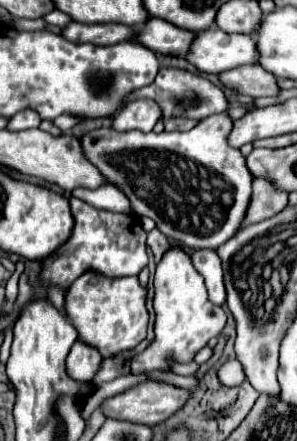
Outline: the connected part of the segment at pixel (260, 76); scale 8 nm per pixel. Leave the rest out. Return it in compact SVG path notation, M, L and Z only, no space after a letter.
M253 64L253 66L239 66L233 70L227 70L219 74L221 82L239 94L251 96L251 98L261 98L261 96L277 96L279 94L279 84L273 74L269 74L263 66Z

